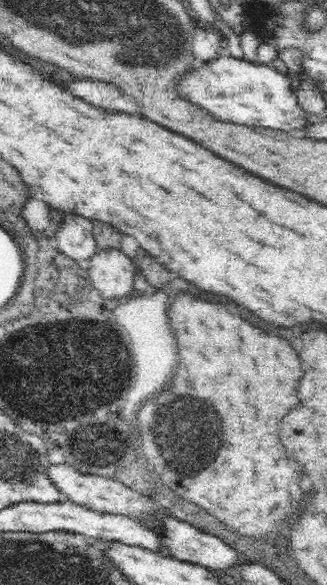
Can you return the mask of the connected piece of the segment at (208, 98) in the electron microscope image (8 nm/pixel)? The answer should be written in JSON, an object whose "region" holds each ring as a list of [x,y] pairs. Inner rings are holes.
{"region":[[[224,55],[222,58],[203,64],[201,70],[195,70],[191,78],[185,82],[187,94],[195,98],[195,102],[209,108],[213,114],[221,118],[249,124],[249,126],[267,126],[267,129],[293,132],[307,130],[311,126],[310,113],[299,103],[298,91],[293,88],[292,76],[279,72],[273,64],[247,62]]]}

